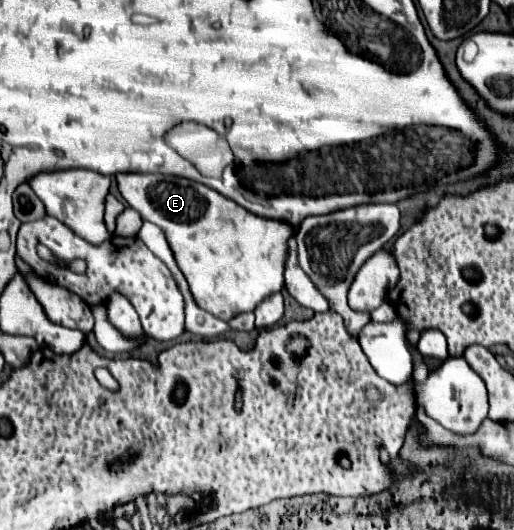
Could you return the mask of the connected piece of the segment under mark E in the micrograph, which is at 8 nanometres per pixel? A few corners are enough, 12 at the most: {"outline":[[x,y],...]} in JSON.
{"outline":[[154,173],[118,189],[222,321],[284,289],[296,229]]}

